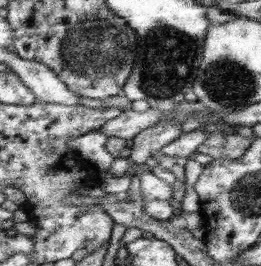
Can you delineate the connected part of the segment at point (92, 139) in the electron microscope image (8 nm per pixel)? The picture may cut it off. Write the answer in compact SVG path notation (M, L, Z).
M94 131L81 137L72 138L68 142L68 147L89 165L92 165L92 168L96 171L100 169L100 171L108 172L115 158L112 157L110 152L106 151L107 139L108 137L100 131Z

